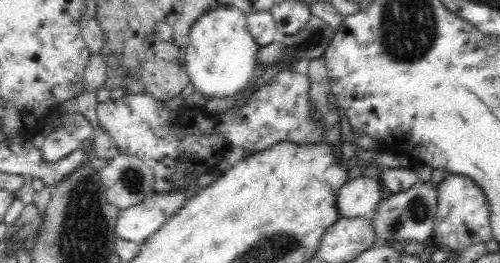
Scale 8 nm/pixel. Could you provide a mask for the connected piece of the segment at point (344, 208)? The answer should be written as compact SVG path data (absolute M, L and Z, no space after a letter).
M358 176L348 180L334 195L338 217L369 217L380 201L380 185L374 178Z

